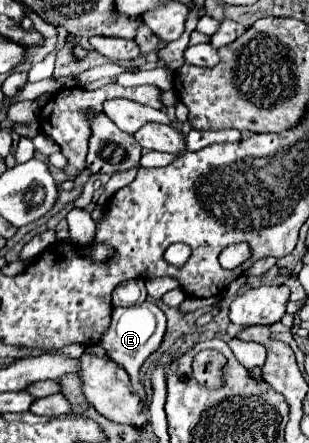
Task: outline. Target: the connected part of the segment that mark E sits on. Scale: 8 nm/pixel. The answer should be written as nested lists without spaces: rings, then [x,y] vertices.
[[[146,300],[144,304],[136,304],[136,306],[130,306],[130,308],[114,308],[112,324],[100,340],[100,346],[108,352],[108,356],[130,374],[134,390],[140,394],[140,398],[142,398],[140,402],[144,402],[144,404],[148,402],[148,394],[146,394],[146,388],[140,382],[140,366],[144,364],[144,360],[152,352],[156,352],[156,348],[160,346],[160,342],[164,338],[164,332],[166,332],[164,312],[154,302]]]

